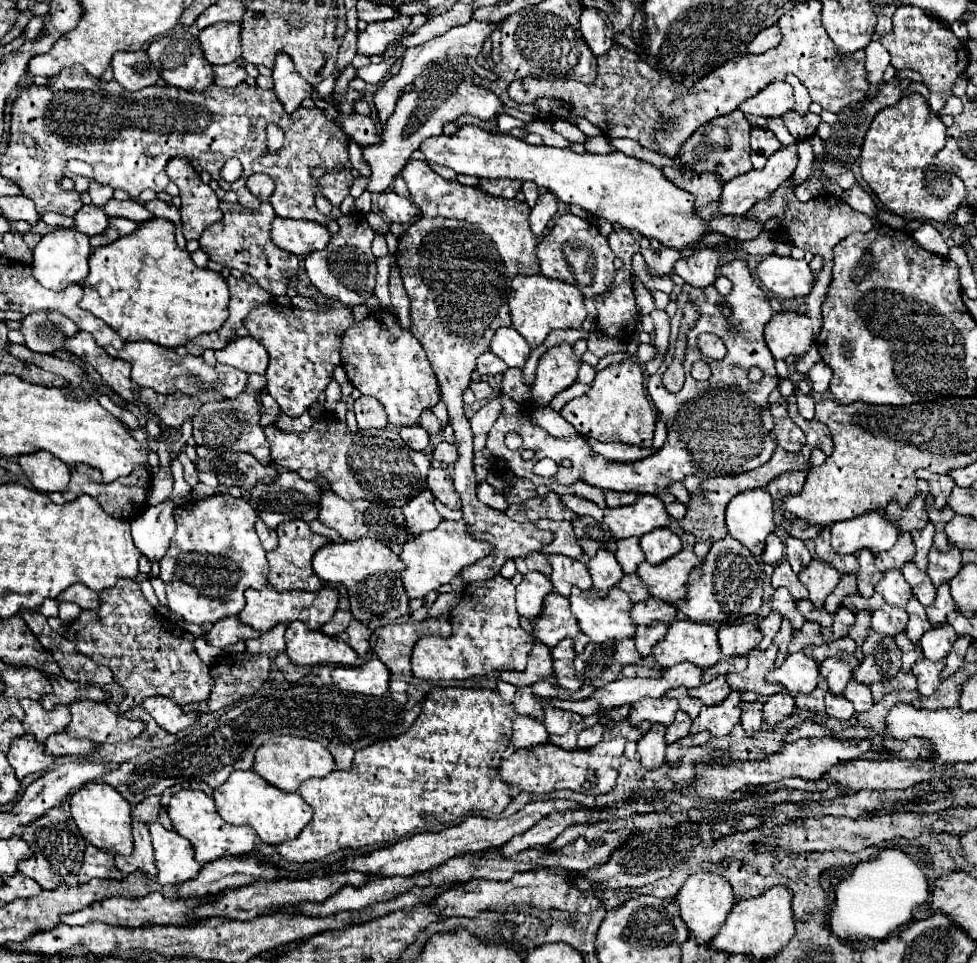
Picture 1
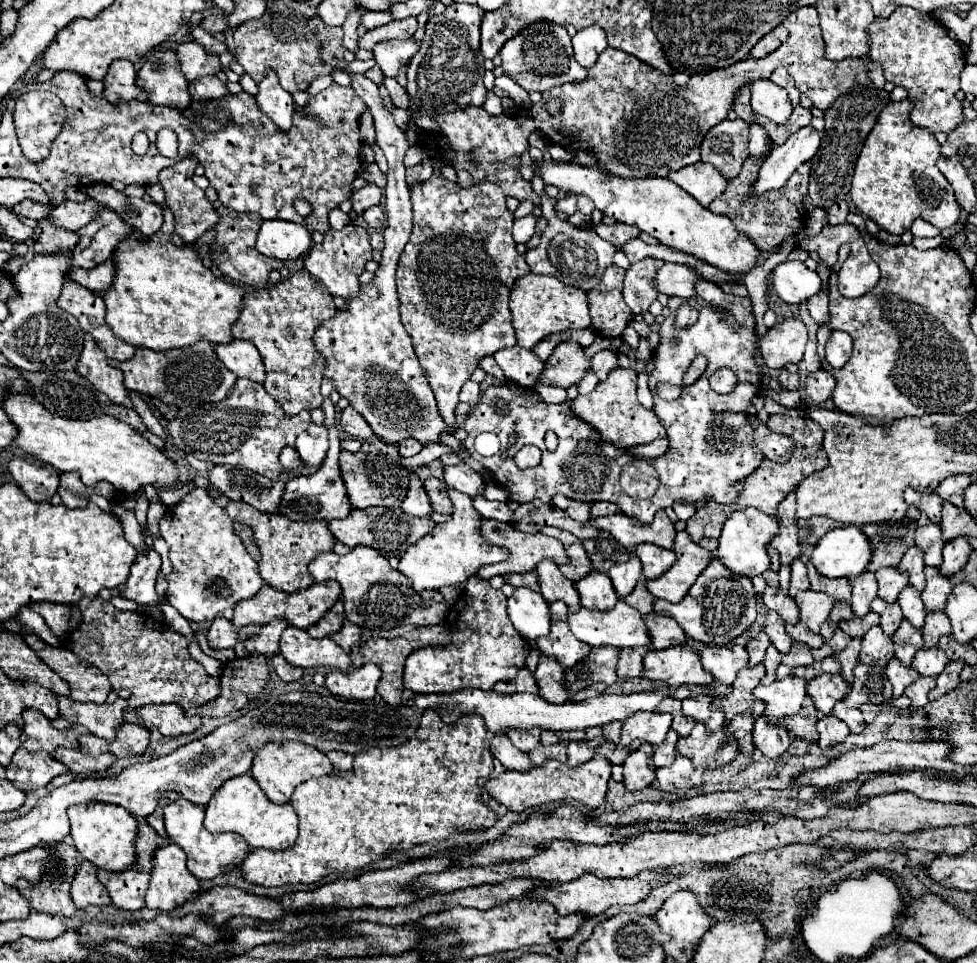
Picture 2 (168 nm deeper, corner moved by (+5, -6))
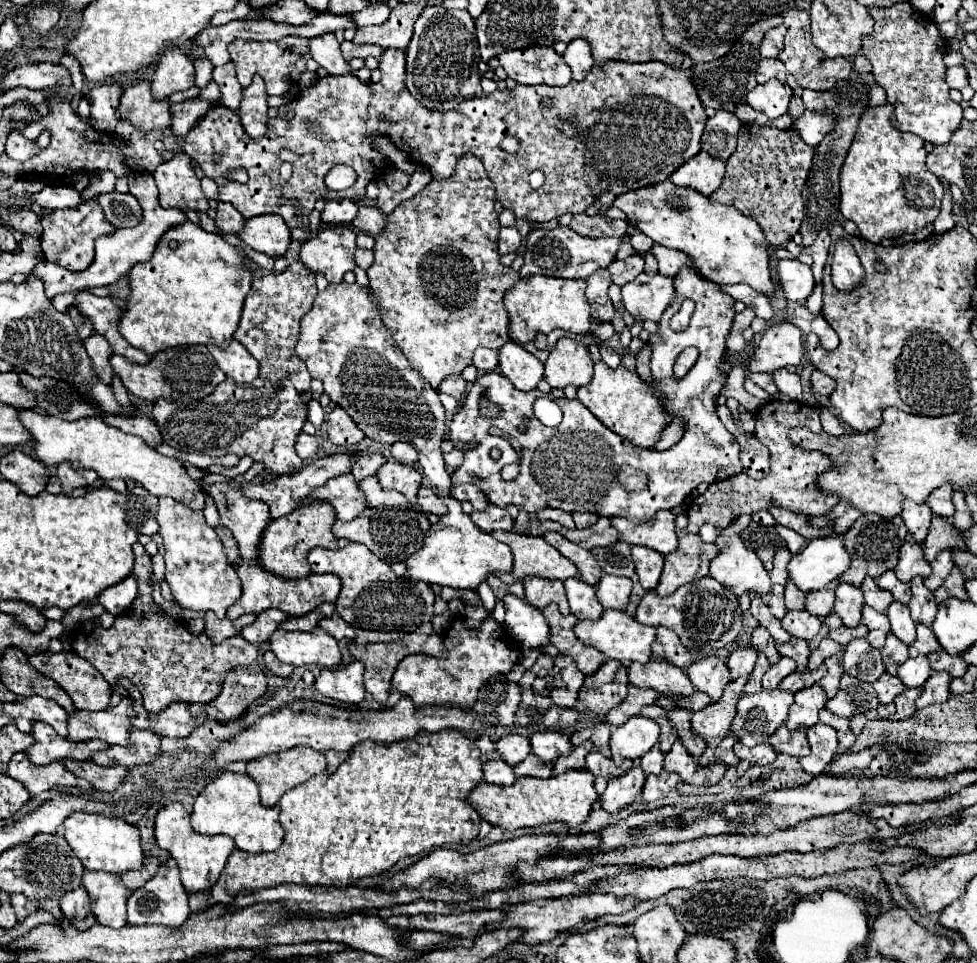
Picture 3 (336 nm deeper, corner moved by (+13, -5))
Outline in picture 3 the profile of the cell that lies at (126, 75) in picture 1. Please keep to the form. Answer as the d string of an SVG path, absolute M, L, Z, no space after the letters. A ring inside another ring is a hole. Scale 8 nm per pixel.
M105 84L87 92L87 100L91 104L89 124L105 134L113 134L117 126L117 106L119 106L121 86Z

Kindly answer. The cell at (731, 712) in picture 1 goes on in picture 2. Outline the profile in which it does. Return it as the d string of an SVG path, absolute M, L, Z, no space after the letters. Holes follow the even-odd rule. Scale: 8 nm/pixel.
M727 721L715 733L709 733L703 723L697 723L689 737L681 737L677 741L677 753L693 759L693 763L701 767L715 769L737 755L737 741L727 741Z

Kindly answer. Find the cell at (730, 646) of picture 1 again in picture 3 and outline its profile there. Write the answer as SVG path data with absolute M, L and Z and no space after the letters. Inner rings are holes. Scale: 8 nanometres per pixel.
M715 656L693 662L693 666L689 666L687 670L687 676L695 690L705 692L711 702L717 702L721 698L725 684L731 680L727 664Z

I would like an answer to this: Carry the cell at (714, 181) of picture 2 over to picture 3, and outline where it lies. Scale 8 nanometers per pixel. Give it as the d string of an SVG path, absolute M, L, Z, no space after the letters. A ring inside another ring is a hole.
M701 150L697 156L687 160L681 168L677 168L673 176L669 176L669 180L679 186L691 186L703 192L705 196L709 196L719 188L723 176L725 176L725 162Z

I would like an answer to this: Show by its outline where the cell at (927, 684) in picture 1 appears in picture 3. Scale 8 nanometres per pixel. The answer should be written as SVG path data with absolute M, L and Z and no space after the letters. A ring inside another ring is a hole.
M905 690L903 694L899 694L899 696L895 698L897 710L895 710L895 714L889 716L889 718L891 718L891 720L905 720L905 718L909 718L909 716L915 712L915 700L919 698L919 694L921 694L921 690Z

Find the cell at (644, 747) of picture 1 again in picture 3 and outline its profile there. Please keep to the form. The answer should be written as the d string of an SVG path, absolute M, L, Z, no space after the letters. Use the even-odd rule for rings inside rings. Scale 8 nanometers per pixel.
M635 762L633 768L625 776L609 780L607 790L599 796L603 810L613 814L613 812L633 804L641 794L643 782L645 782L645 774L643 774L639 762Z

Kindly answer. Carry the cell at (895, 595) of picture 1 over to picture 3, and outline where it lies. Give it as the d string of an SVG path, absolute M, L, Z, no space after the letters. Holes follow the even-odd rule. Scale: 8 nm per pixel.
M865 606L865 612L862 609L862 623L869 628L867 642L873 648L881 648L885 644L885 638L889 634L889 620L885 614L879 614L874 609Z

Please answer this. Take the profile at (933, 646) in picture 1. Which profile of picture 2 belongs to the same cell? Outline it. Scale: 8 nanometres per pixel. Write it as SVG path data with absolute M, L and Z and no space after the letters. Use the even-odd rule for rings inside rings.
M931 647L931 649L919 649L915 659L913 659L913 667L919 671L919 675L929 675L929 677L937 677L945 665L949 663L949 657L945 655L945 651L941 647Z

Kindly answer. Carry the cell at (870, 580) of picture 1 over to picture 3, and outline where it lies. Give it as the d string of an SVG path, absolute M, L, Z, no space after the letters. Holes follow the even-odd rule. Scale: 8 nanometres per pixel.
M839 584L835 590L835 608L833 612L843 620L847 628L855 628L861 622L863 608L863 590L851 584Z

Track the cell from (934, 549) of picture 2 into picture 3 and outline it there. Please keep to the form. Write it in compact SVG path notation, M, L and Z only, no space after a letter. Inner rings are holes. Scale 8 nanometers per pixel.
M907 536L905 544L901 546L895 574L901 582L911 582L911 578L915 578L915 576L927 578L931 574L931 566L923 558L923 548L917 546L917 542L913 542L913 538L909 538L909 536Z

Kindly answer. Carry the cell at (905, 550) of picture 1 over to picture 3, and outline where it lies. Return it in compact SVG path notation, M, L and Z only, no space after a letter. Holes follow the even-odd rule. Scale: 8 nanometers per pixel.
M865 578L865 582L861 584L861 590L865 594L865 604L875 608L881 614L885 614L889 604L893 602L893 598L889 598L889 594L885 594L885 590L877 590L877 584L873 578Z

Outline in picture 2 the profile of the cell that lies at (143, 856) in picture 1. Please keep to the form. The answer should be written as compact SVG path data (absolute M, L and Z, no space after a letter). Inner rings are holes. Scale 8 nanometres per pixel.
M129 867L127 871L97 871L101 883L107 887L109 897L119 909L143 909L145 907L145 891L149 887L151 873L139 871L137 867Z

